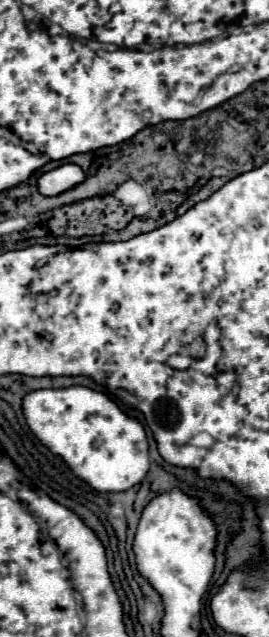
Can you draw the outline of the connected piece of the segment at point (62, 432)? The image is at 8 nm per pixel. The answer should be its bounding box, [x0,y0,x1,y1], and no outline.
[22,386,148,492]

